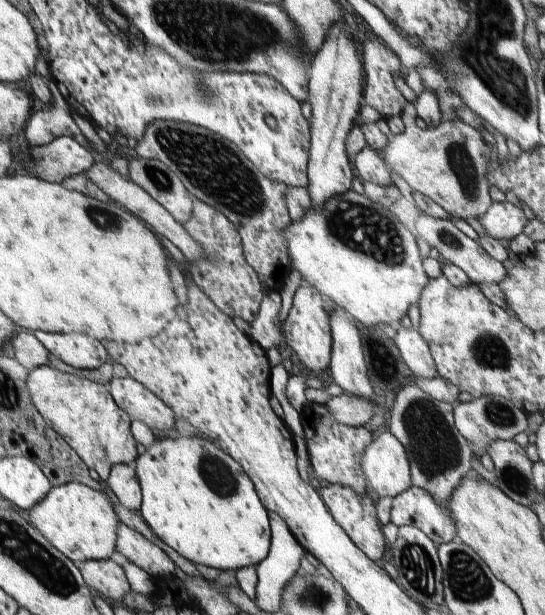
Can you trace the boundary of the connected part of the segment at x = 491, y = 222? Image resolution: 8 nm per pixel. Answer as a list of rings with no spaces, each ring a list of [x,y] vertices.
[[[505,201],[492,202],[484,216],[478,216],[473,225],[478,235],[483,232],[486,236],[492,236],[494,240],[510,242],[522,234],[528,222],[526,214],[519,206]]]

